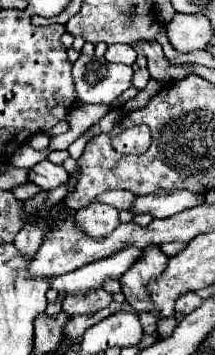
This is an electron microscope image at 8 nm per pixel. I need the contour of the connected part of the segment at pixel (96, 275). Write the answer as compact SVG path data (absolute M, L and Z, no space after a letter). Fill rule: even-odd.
M127 245L123 249L119 249L117 253L91 261L71 273L59 275L59 277L51 277L49 279L49 287L55 289L57 293L63 295L87 295L93 293L97 289L103 289L103 283L109 279L121 279L125 275L125 271L129 271L139 257L143 255L143 247L135 247L135 245Z

